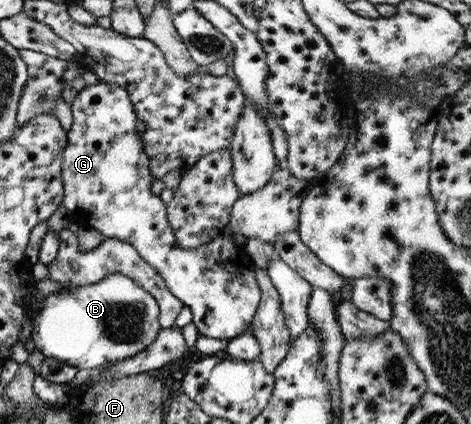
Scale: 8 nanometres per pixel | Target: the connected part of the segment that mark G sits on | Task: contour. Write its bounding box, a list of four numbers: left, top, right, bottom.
[60,80,260,339]

